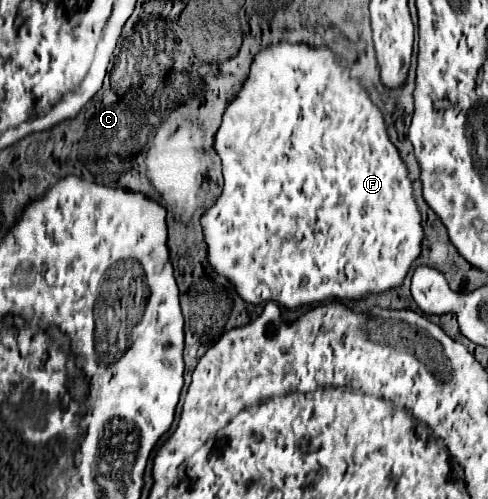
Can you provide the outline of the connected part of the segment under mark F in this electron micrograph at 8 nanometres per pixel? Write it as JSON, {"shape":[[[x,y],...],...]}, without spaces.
{"shape":[[[280,41],[262,49],[254,57],[242,89],[236,93],[236,97],[222,115],[222,125],[214,137],[214,151],[222,159],[224,195],[220,195],[216,203],[202,215],[204,243],[208,247],[208,265],[218,275],[226,277],[234,285],[240,299],[244,299],[246,303],[262,305],[266,301],[274,301],[286,311],[296,311],[300,307],[320,305],[334,299],[362,301],[370,295],[382,295],[390,289],[400,287],[412,263],[420,257],[424,229],[422,215],[414,199],[414,187],[408,177],[408,167],[404,159],[400,159],[400,151],[388,137],[388,125],[384,121],[382,109],[372,103],[370,93],[360,83],[360,79],[350,77],[350,63],[346,63],[330,47],[310,47],[308,43],[292,45],[288,41]]]}

